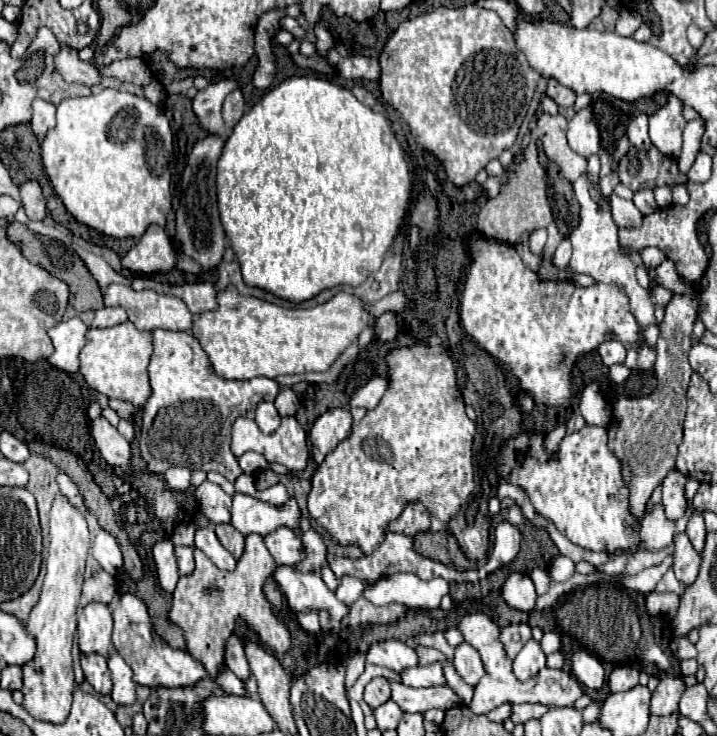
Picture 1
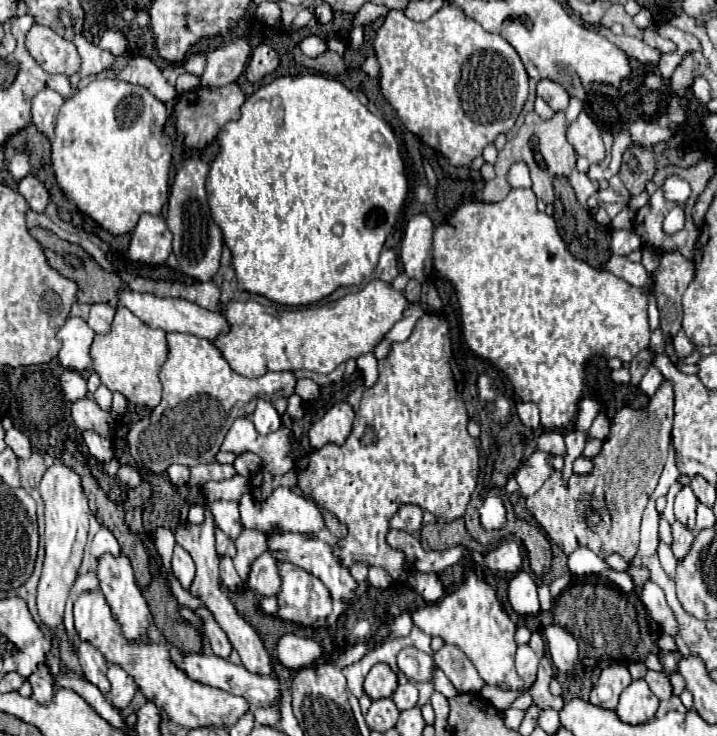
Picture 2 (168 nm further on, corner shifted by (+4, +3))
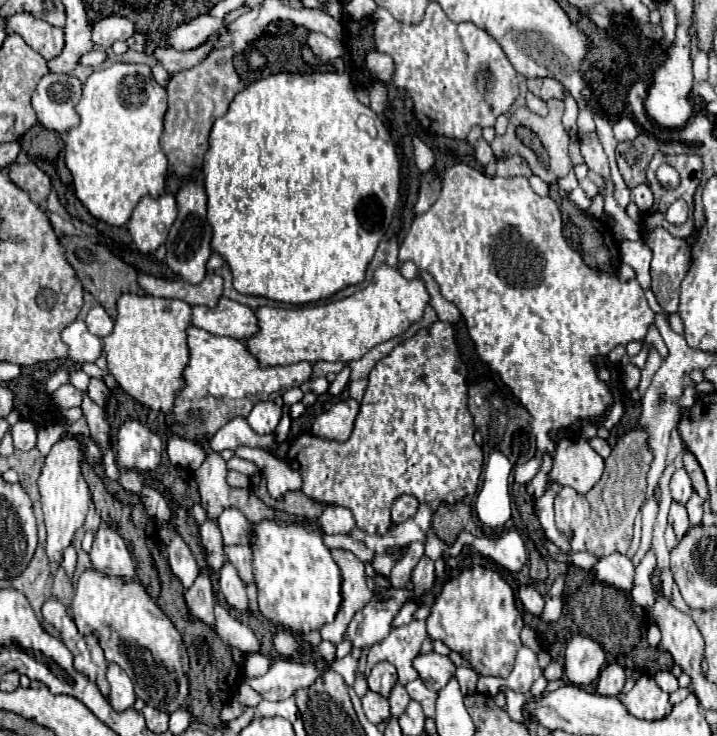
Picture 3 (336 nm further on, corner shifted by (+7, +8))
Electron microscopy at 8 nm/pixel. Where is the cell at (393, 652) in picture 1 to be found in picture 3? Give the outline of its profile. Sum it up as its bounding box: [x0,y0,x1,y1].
[412,652,456,692]

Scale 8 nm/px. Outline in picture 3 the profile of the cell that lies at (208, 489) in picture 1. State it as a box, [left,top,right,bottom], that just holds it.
[218,508,252,546]

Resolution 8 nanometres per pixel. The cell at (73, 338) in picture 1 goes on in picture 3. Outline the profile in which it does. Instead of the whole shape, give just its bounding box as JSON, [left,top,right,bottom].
[62,320,102,364]

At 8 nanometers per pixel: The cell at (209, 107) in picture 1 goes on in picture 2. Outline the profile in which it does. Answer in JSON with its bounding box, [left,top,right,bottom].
[201,37,251,87]

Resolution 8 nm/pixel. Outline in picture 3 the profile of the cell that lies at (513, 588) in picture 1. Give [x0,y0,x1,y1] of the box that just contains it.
[518,584,544,616]

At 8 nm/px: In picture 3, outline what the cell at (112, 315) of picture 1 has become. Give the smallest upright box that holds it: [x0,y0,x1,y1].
[86,306,114,338]

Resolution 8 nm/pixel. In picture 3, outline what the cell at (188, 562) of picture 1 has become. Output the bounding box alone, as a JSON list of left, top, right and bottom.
[168,534,198,590]

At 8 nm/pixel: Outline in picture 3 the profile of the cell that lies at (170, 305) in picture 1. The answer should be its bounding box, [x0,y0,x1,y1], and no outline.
[192,298,258,340]

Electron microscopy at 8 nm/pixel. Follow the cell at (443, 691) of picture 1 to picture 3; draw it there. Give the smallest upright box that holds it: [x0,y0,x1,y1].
[390,684,410,718]

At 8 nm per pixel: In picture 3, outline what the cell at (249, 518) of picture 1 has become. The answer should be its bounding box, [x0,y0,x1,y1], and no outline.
[316,506,354,534]

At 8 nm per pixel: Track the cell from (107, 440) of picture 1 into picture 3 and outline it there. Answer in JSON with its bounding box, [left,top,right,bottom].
[52,384,82,410]

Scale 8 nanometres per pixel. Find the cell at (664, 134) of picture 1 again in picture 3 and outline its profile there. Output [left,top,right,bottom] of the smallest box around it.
[614,118,640,142]

